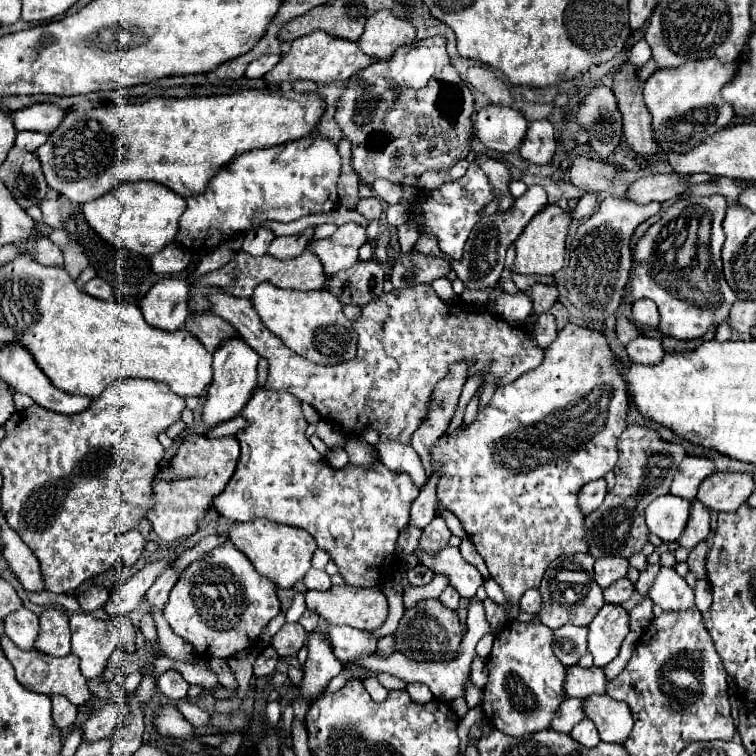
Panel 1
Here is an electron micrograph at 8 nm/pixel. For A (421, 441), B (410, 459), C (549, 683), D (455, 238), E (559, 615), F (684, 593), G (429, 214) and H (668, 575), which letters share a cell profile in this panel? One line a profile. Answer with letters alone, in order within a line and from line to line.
A
B
C
D G
E
F H

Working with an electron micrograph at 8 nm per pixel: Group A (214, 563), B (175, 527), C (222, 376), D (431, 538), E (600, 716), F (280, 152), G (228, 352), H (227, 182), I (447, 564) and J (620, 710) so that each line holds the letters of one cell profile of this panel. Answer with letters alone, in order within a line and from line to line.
A
B
C G
D
E J
F H
I

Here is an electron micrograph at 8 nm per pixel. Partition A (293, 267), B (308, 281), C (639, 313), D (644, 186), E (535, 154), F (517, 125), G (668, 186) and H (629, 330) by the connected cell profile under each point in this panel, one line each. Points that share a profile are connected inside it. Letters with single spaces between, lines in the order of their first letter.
A B
C
D G
E
F
H

